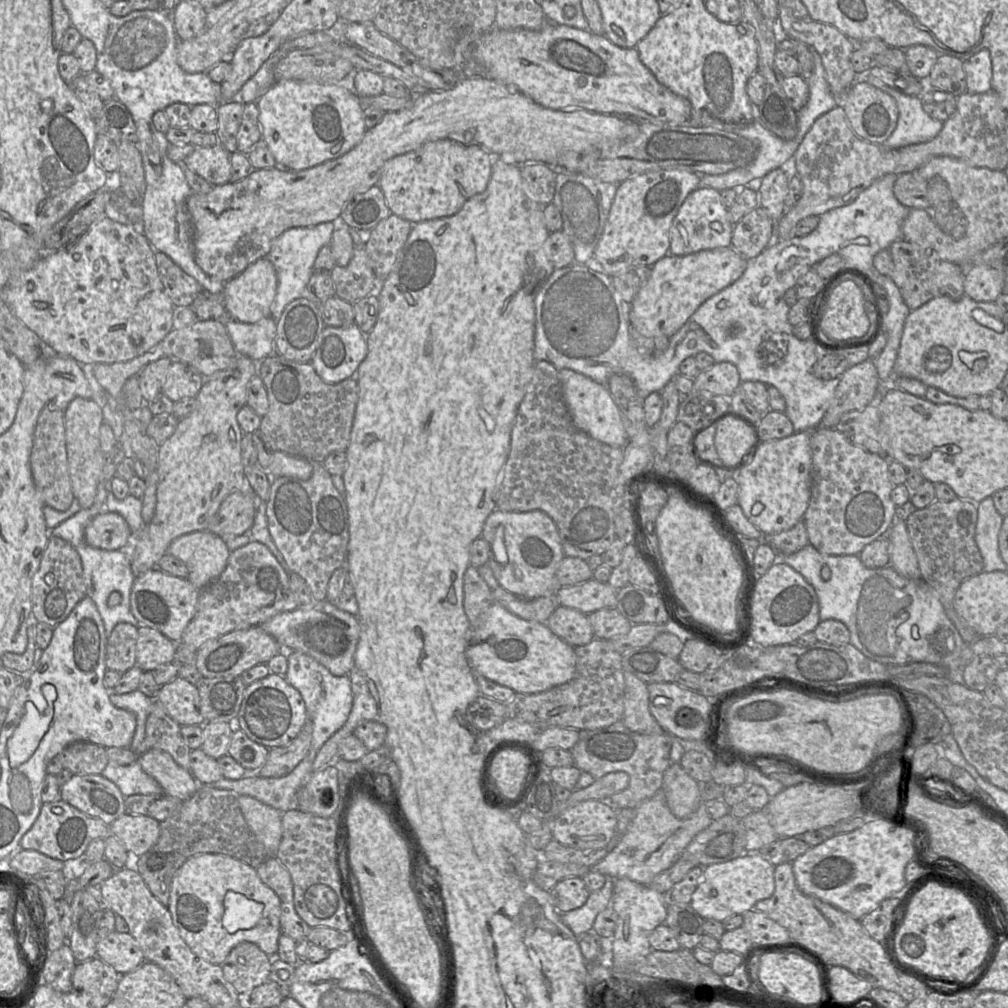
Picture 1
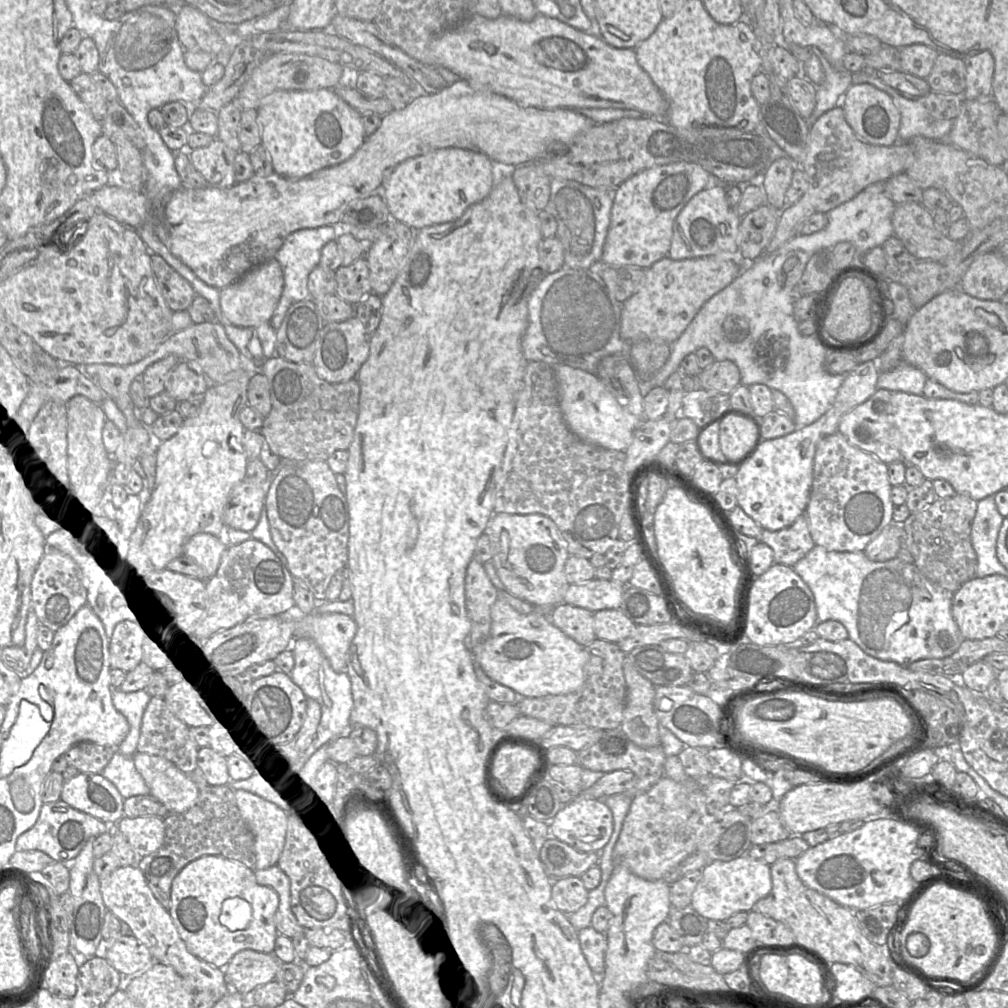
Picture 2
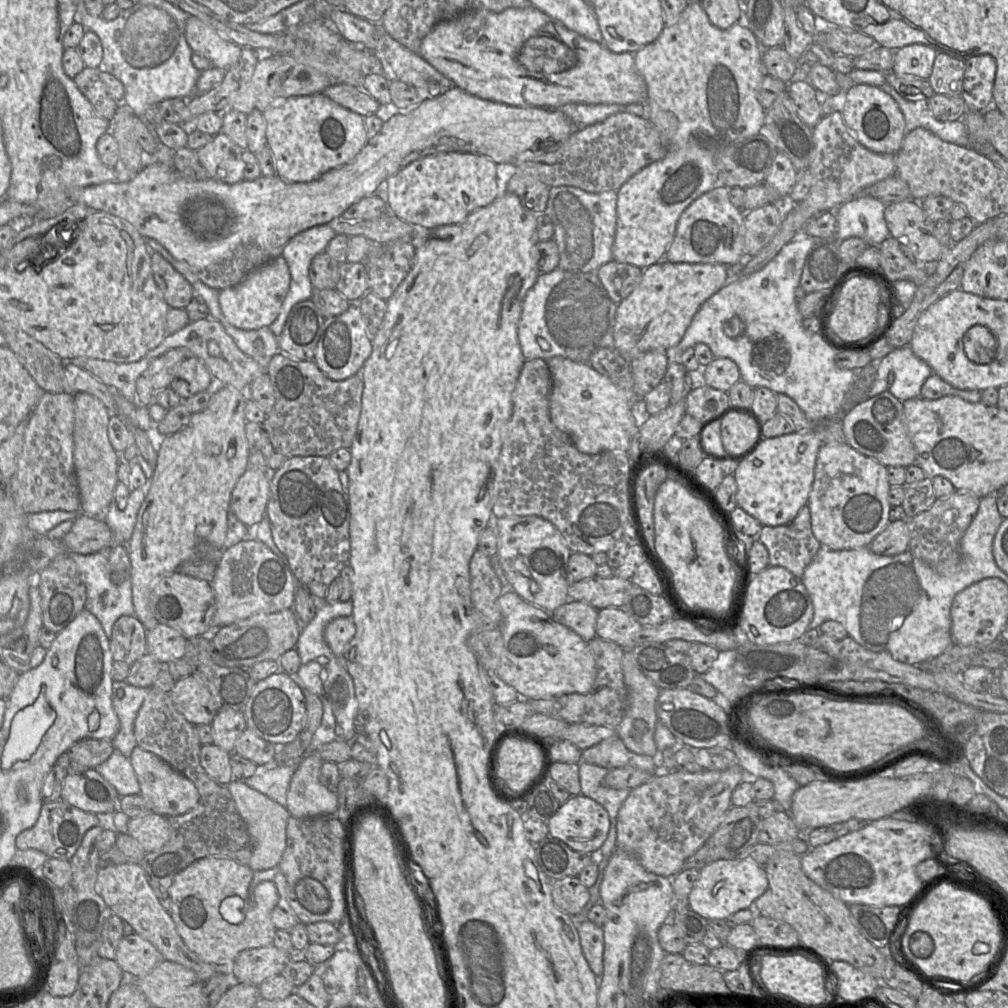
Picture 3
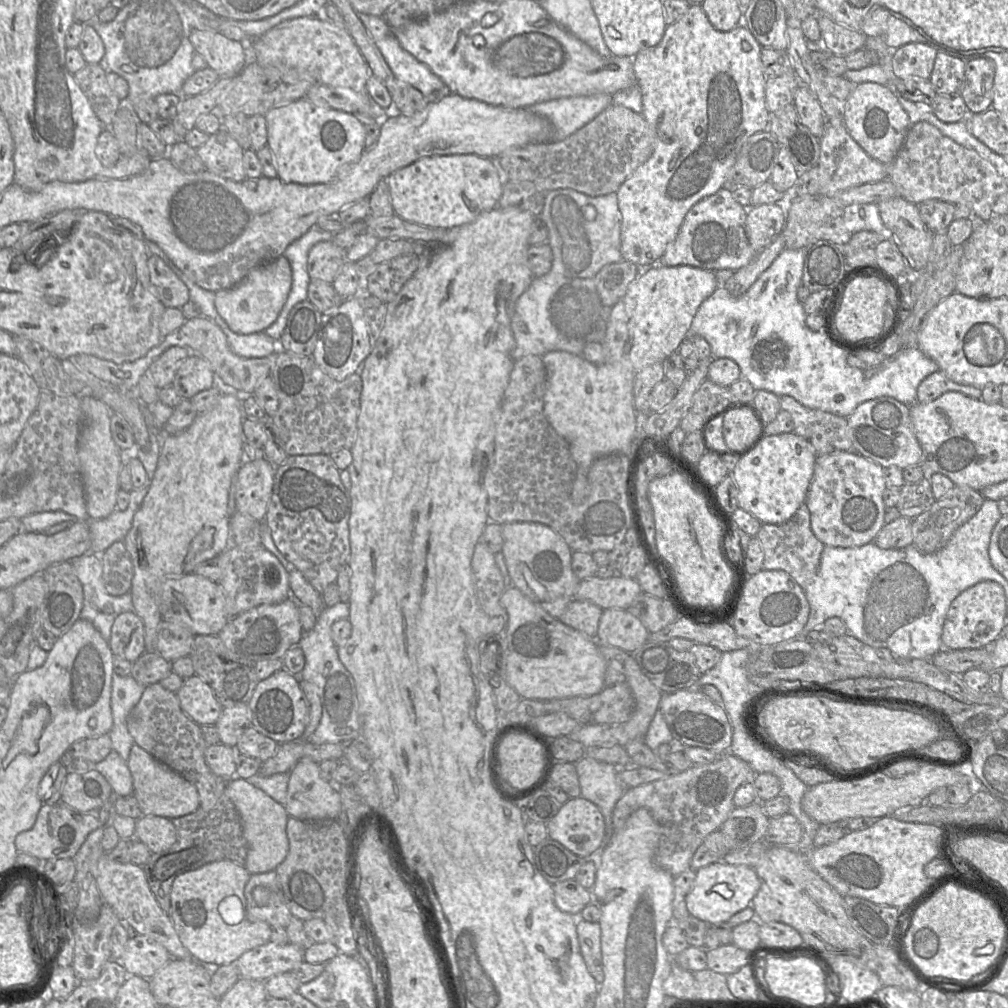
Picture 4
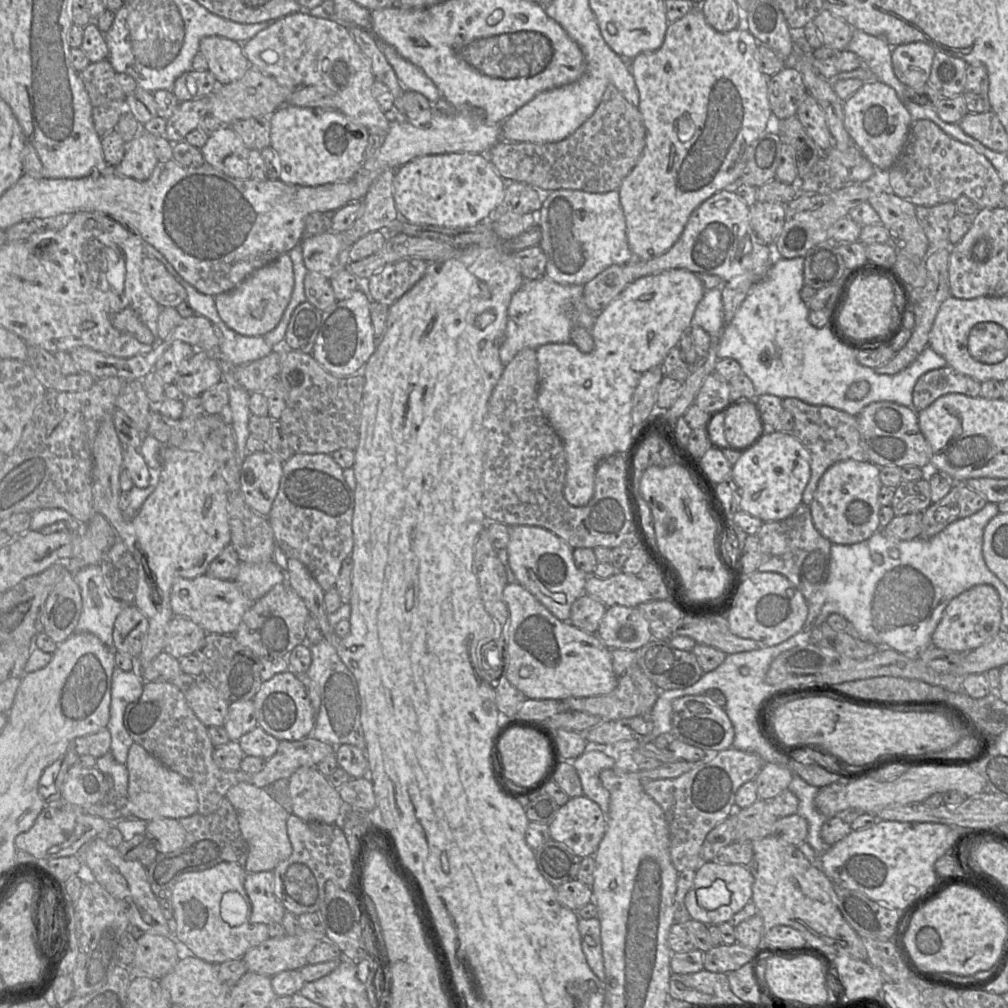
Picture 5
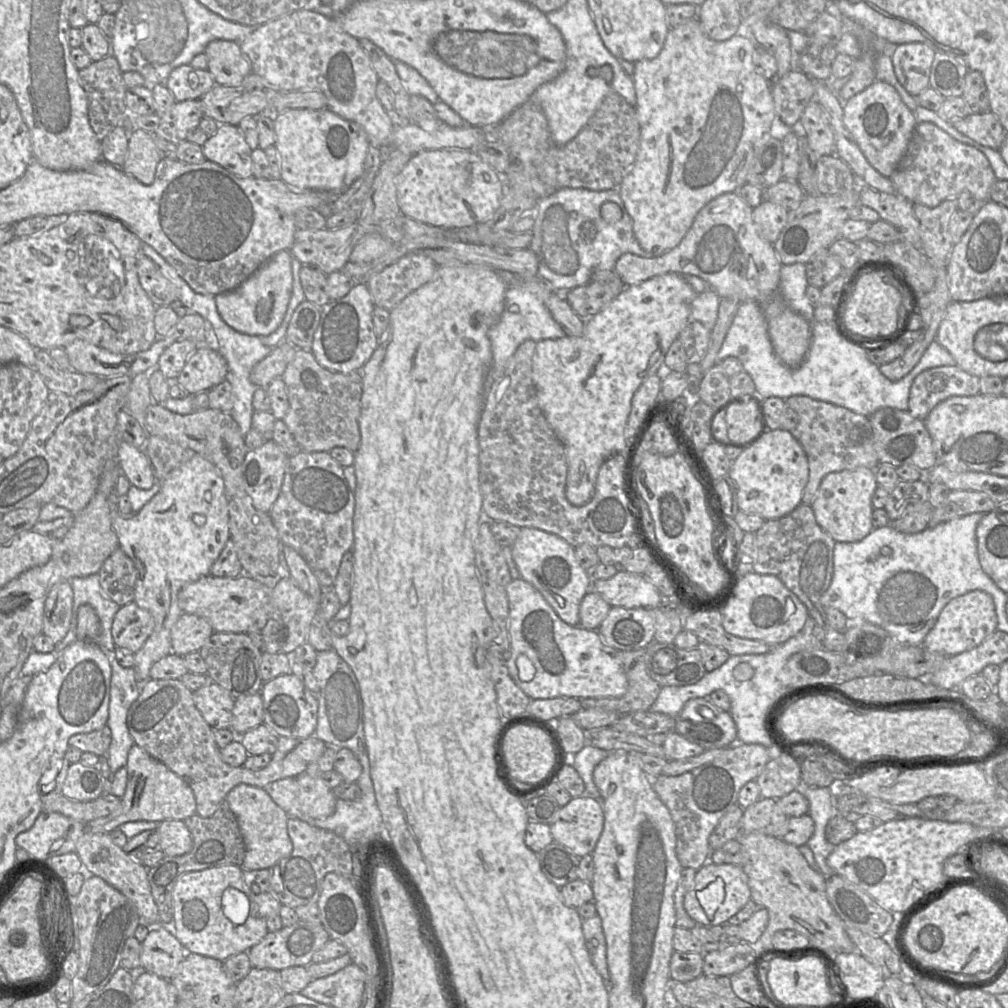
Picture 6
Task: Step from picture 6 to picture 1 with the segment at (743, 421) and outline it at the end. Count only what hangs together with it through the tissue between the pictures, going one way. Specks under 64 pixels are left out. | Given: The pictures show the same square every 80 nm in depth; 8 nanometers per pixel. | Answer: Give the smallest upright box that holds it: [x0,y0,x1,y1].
[715,417,754,464]

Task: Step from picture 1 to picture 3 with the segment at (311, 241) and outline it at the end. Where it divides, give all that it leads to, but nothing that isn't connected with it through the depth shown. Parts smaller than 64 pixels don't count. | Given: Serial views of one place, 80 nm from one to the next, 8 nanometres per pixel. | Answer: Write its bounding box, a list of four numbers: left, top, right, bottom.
[268,224,335,337]

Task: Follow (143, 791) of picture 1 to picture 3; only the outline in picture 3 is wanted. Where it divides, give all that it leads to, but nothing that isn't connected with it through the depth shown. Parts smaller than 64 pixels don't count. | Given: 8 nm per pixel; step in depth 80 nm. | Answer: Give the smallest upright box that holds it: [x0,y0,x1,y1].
[95,749,140,797]

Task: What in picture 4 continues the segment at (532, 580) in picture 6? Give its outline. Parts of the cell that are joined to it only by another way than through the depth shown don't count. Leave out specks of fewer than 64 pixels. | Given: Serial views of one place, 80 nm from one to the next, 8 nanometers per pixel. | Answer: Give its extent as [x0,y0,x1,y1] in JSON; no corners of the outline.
[503,522,580,619]

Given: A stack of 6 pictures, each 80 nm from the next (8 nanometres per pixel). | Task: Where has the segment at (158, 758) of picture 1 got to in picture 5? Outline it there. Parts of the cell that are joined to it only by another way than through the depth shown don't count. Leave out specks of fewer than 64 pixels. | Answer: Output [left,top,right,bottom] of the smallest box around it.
[126,742,198,822]

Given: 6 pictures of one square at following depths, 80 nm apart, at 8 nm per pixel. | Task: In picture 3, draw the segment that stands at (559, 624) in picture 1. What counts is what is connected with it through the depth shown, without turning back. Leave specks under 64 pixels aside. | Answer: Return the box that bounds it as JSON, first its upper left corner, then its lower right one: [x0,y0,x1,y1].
[552,601,598,642]

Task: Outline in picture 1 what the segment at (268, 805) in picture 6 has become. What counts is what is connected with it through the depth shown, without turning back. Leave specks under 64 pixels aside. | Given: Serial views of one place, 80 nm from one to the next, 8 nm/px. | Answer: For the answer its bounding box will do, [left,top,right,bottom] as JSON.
[238,795,282,856]

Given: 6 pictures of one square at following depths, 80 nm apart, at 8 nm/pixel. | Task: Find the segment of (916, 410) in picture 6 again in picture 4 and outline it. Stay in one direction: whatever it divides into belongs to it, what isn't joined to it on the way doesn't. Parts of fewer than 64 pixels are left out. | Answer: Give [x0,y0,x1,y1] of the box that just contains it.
[917,370,982,403]

